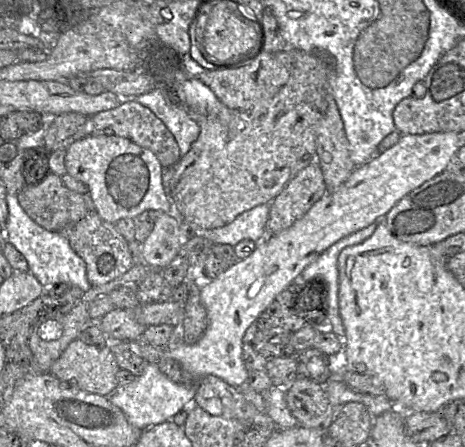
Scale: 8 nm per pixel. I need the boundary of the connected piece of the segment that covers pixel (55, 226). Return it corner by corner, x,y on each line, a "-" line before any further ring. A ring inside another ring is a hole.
51,172
40,183
26,185
17,197
20,206
34,222
47,231
60,232
65,236
67,236
67,229
95,211
89,193
81,194
68,189
61,177

